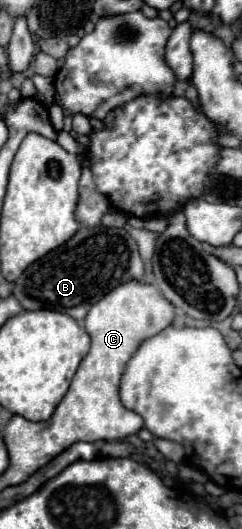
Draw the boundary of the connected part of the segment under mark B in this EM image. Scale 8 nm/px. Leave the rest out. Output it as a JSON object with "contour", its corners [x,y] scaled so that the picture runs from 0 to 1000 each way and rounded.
{"contour":[[[331,431],[273,461],[198,476],[182,488],[149,491],[107,514],[66,529],[66,563],[99,586],[231,586],[273,590],[306,605],[339,609],[380,575],[421,567],[479,541],[587,529],[595,495],[570,480],[562,454],[512,431]]]}

